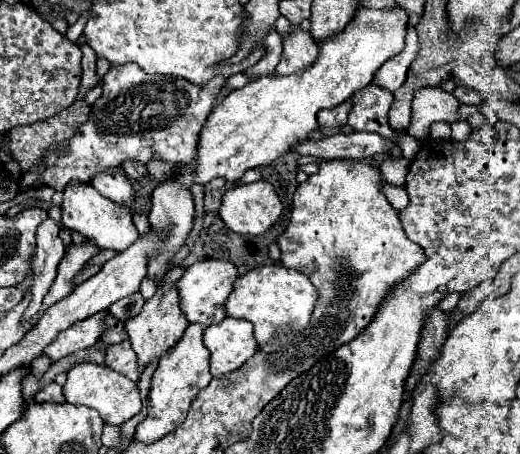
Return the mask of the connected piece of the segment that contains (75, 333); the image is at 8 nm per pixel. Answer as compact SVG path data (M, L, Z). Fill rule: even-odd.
M95 313L83 321L77 321L69 329L61 331L57 335L57 339L49 347L45 347L43 355L47 355L51 359L51 363L55 363L69 353L95 345L95 341L103 333L103 317L105 317L105 313Z

